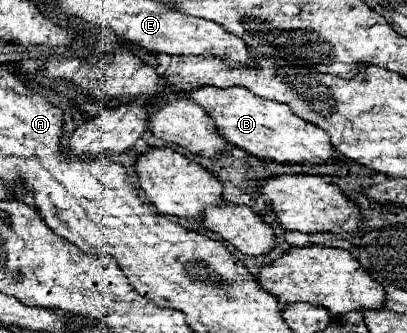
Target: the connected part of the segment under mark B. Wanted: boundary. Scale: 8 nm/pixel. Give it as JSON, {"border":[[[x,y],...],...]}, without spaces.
{"border":[[[206,86],[188,92],[188,96],[216,120],[220,134],[230,144],[246,150],[256,158],[272,160],[280,164],[304,164],[304,166],[342,162],[342,156],[334,150],[330,142],[330,136],[326,136],[322,128],[298,118],[286,104],[258,98],[242,86],[224,88],[224,90]]]}

